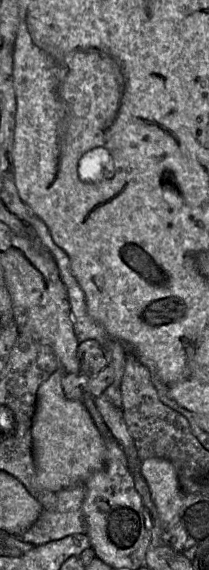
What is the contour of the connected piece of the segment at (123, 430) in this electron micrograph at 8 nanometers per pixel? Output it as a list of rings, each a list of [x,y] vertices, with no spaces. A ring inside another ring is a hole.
[[[100,395],[94,398],[95,407],[98,408],[113,437],[122,447],[126,457],[131,462],[138,462],[138,450],[126,425],[123,411],[117,408],[108,398]]]

